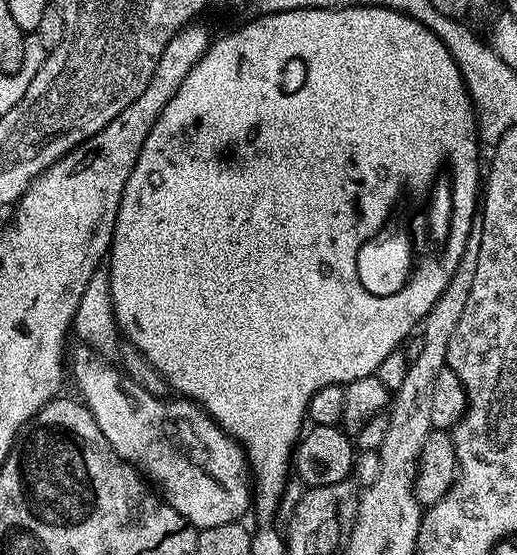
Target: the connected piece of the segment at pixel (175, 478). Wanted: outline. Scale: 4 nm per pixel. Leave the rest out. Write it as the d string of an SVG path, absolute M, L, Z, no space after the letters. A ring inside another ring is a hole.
M78 347L75 353L73 350L72 361L73 357L74 381L78 384L79 393L77 393L77 396L80 398L82 404L88 407L88 411L92 411L92 415L96 419L96 427L100 427L100 431L104 431L104 439L108 439L108 443L112 443L112 451L116 451L116 455L120 455L129 465L133 465L147 482L153 483L162 500L167 501L180 515L184 515L184 519L189 525L193 525L197 530L207 529L208 527L220 527L220 523L242 521L243 518L245 518L245 513L247 512L249 514L251 512L252 474L250 471L250 463L246 460L246 450L243 449L238 442L233 441L203 409L199 409L194 402L185 399L174 399L178 401L170 401L171 399L167 399L166 397L148 395L148 391L144 391L144 387L140 387L131 377L127 377L117 364L99 357L93 349Z

